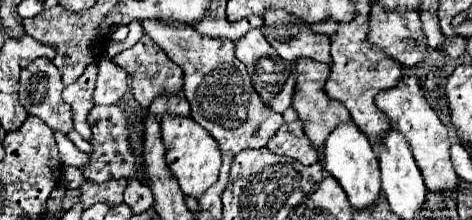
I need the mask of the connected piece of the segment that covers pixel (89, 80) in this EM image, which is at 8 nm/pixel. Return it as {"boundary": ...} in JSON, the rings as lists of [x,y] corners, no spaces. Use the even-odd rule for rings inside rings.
{"boundary":[[[90,63],[86,67],[86,71],[82,73],[82,77],[78,77],[74,83],[70,83],[64,91],[62,97],[64,101],[72,107],[72,115],[74,115],[74,129],[82,135],[84,141],[90,141],[90,127],[88,127],[88,111],[94,107],[92,103],[92,95],[94,95],[94,81],[96,81],[96,63]]]}

